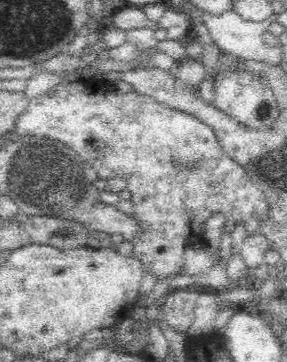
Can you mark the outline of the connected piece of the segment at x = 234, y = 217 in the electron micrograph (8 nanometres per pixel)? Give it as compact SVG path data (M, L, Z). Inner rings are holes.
M103 74L97 75L96 80L82 79L80 81L74 81L74 83L70 83L70 81L68 81L68 83L58 83L58 85L50 89L48 93L32 98L24 108L23 113L18 116L16 132L18 132L18 136L38 136L63 143L75 151L75 154L78 155L82 163L87 163L87 165L92 166L92 169L97 173L99 179L120 178L126 182L126 197L134 204L130 213L131 219L136 220L136 222L138 222L138 228L140 228L140 231L130 239L130 242L132 242L134 246L132 254L142 264L144 274L148 275L148 273L150 273L150 275L154 275L157 283L171 275L177 275L181 272L186 249L196 244L202 246L205 225L208 224L210 217L214 213L220 212L226 217L223 230L230 231L231 234L235 231L236 225L238 225L240 221L247 222L249 219L258 219L258 221L262 222L271 217L271 208L270 204L266 201L265 193L258 187L258 184L255 184L254 181L250 179L250 176L245 172L245 168L224 153L220 141L218 141L218 136L212 127L210 127L210 124L202 122L202 120L188 114L188 112L178 111L176 108L168 107L166 104L160 103L158 100L152 98L152 96L134 91L122 95L122 93L116 91L115 82L107 81Z

